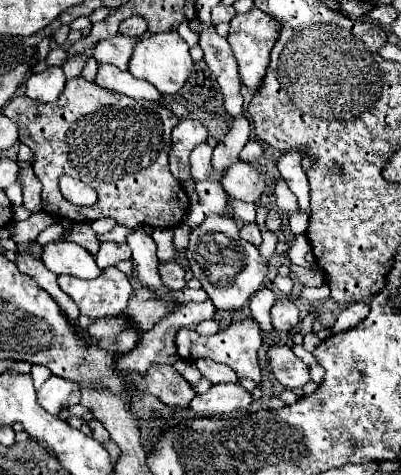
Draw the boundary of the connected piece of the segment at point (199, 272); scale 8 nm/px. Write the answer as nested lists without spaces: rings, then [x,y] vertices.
[[[219,214],[207,216],[201,226],[191,230],[187,260],[217,312],[241,310],[247,300],[261,288],[267,274],[267,260],[261,256],[259,248],[239,238],[239,228],[233,218]]]

